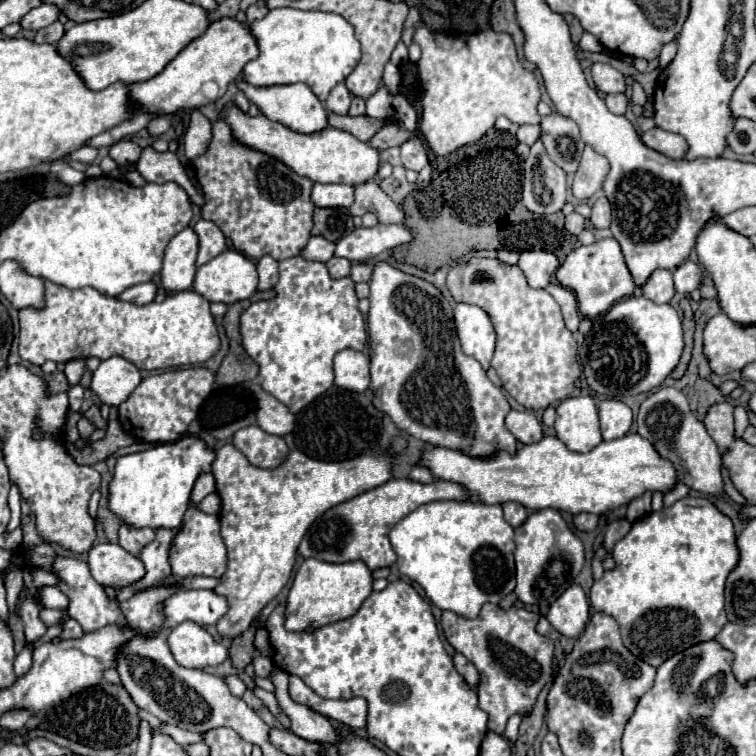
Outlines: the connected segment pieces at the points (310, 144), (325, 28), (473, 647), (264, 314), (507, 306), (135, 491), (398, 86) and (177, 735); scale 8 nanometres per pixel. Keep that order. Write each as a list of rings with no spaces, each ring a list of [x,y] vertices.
[[[232,102],[224,106],[224,110],[220,112],[220,118],[232,128],[232,136],[236,142],[284,162],[296,174],[306,176],[312,182],[362,184],[376,176],[376,168],[378,168],[378,160],[380,160],[378,150],[370,148],[366,142],[356,140],[348,132],[336,130],[336,128],[326,128],[316,134],[298,134],[278,122],[270,122],[264,114],[252,118]]]
[[[276,8],[262,20],[252,22],[250,32],[256,38],[260,54],[250,60],[242,72],[244,80],[258,88],[304,82],[320,98],[320,102],[324,102],[328,92],[338,82],[344,82],[360,62],[360,42],[354,36],[352,24],[348,24],[348,20],[340,14]]]
[[[484,604],[474,620],[466,620],[454,612],[442,614],[442,630],[456,652],[464,654],[480,672],[478,708],[488,714],[488,730],[504,734],[510,716],[528,716],[540,690],[550,682],[554,642],[536,632],[540,616],[524,608],[502,610],[496,604]]]
[[[302,256],[280,260],[280,280],[276,284],[276,298],[254,302],[240,318],[240,334],[244,350],[260,366],[262,388],[276,396],[292,414],[308,406],[316,396],[324,394],[332,382],[332,358],[344,348],[362,350],[368,342],[366,322],[358,310],[358,298],[354,292],[352,278],[332,280],[322,262],[310,262]]]
[[[476,258],[474,262],[458,262],[452,266],[446,278],[446,286],[456,302],[476,304],[484,308],[496,328],[496,350],[492,356],[492,368],[502,380],[502,388],[524,408],[538,410],[548,408],[552,402],[564,400],[574,392],[574,384],[582,374],[580,364],[576,362],[578,346],[572,332],[564,326],[560,306],[546,290],[530,288],[524,272],[518,266],[504,264],[496,258]]]
[[[184,436],[170,444],[120,456],[108,484],[108,510],[130,528],[178,528],[190,506],[190,492],[202,472],[210,472],[214,450],[200,438]]]
[[[388,62],[386,68],[384,68],[384,86],[390,90],[390,92],[400,92],[402,90],[402,76],[400,76],[400,70]]]
[[[164,724],[160,730],[156,732],[164,732],[164,734],[170,734],[178,744],[182,746],[188,746],[188,744],[196,744],[196,742],[202,742],[204,738],[200,734],[192,734],[188,730],[182,730],[182,728],[176,728],[176,726],[170,726],[170,724]]]

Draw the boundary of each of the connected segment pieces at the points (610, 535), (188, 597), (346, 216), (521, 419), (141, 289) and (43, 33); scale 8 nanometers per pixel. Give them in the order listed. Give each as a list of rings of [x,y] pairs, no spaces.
[[[614,520],[614,522],[608,524],[608,530],[606,530],[604,542],[602,542],[602,546],[606,548],[606,558],[604,558],[604,562],[602,562],[604,570],[612,570],[612,568],[614,568],[612,548],[614,548],[616,542],[620,542],[620,540],[630,532],[630,528],[632,528],[632,524],[630,524],[628,520]]]
[[[178,590],[162,604],[162,628],[174,628],[184,620],[196,622],[200,626],[216,624],[226,610],[226,598],[214,594],[212,590]]]
[[[316,208],[314,210],[314,236],[324,236],[330,242],[340,240],[342,236],[354,230],[352,214],[346,208]]]
[[[510,410],[506,416],[506,428],[522,444],[534,444],[542,440],[542,424],[532,412]]]
[[[144,282],[144,284],[136,284],[128,290],[124,290],[118,300],[124,300],[124,302],[132,302],[132,304],[148,304],[152,302],[156,296],[156,284],[152,282]]]
[[[56,20],[56,22],[52,22],[50,26],[40,28],[40,30],[36,32],[34,42],[38,42],[38,44],[56,44],[62,36],[64,36],[64,26]]]

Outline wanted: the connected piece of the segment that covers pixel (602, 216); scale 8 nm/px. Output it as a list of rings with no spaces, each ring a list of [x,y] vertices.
[[[600,196],[594,202],[590,222],[594,224],[594,228],[608,228],[610,226],[610,204],[608,204],[608,200],[604,196]]]

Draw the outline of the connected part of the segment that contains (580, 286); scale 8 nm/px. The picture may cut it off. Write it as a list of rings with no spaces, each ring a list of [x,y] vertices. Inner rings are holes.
[[[604,238],[598,240],[590,246],[580,246],[576,250],[572,250],[566,260],[560,264],[558,272],[556,272],[556,280],[564,286],[574,290],[574,294],[578,294],[578,308],[582,312],[582,316],[586,318],[594,318],[598,314],[608,312],[608,308],[612,304],[616,304],[622,298],[628,298],[634,294],[636,284],[632,280],[632,274],[624,262],[620,244],[616,242],[616,238]]]

